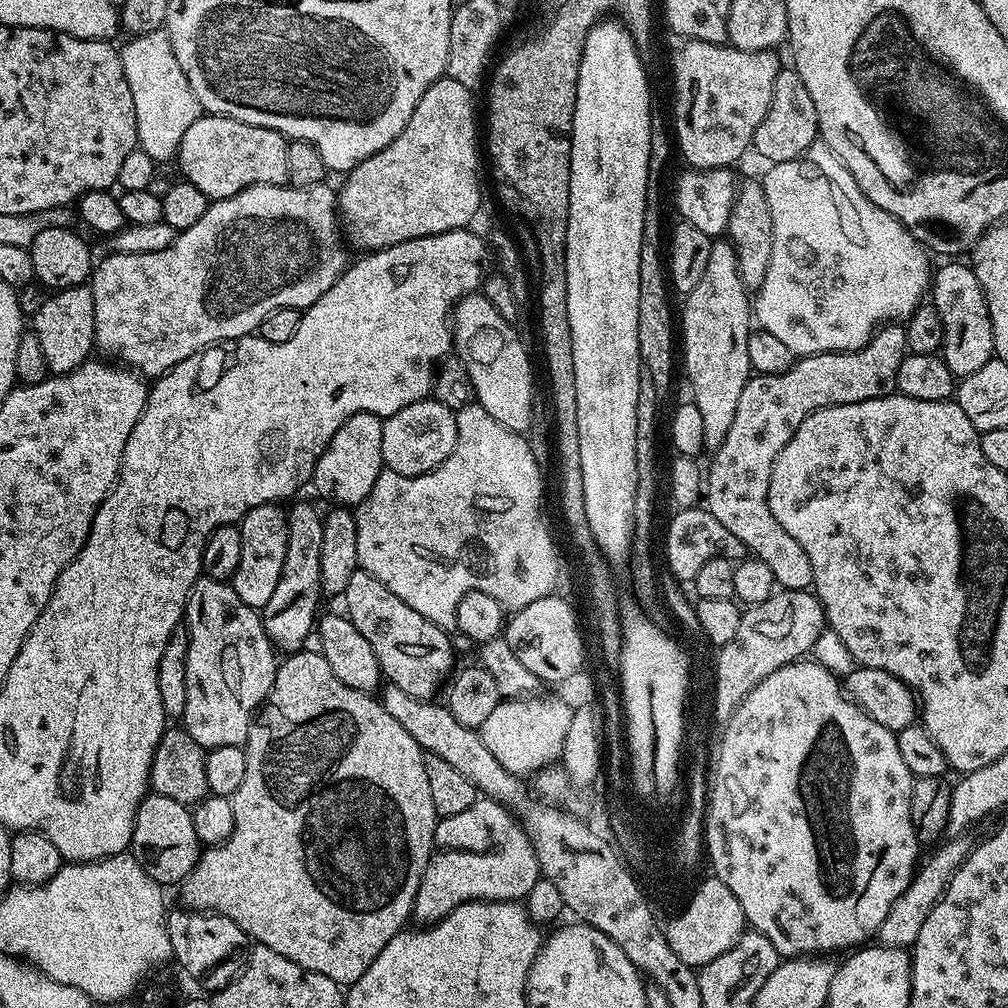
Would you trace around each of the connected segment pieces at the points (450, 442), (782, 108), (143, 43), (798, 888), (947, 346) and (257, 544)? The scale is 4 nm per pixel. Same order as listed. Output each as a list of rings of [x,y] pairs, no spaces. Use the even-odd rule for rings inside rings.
[[[434,398],[410,402],[398,414],[383,417],[382,458],[387,471],[403,476],[433,472],[454,450],[458,438],[456,412]]]
[[[781,67],[774,82],[770,110],[766,110],[766,118],[762,118],[762,122],[758,122],[758,130],[752,139],[754,152],[772,164],[790,162],[806,152],[811,144],[817,143],[819,131],[818,114],[814,110],[814,98],[810,98],[810,93],[806,90],[795,67]]]
[[[167,31],[144,32],[128,38],[120,48],[120,57],[122,70],[126,70],[126,82],[130,82],[130,94],[134,94],[138,146],[154,161],[171,161],[180,151],[182,134],[194,126],[202,109],[190,90],[190,82],[186,82],[186,74],[182,74],[182,66],[178,66],[174,58]]]
[[[814,658],[795,660],[793,664],[774,670],[727,717],[724,733],[720,736],[720,757],[716,760],[716,777],[710,780],[710,795],[707,797],[706,819],[704,820],[704,842],[706,860],[712,863],[711,871],[734,893],[734,898],[742,902],[745,921],[755,931],[766,934],[770,942],[784,958],[812,958],[817,954],[843,953],[855,949],[879,933],[890,906],[898,902],[902,890],[910,886],[912,877],[918,871],[916,855],[922,851],[922,845],[916,838],[914,822],[910,814],[912,781],[914,779],[910,766],[898,751],[896,733],[886,730],[874,718],[867,716],[857,704],[850,699],[842,687],[841,677],[834,675],[826,666]]]
[[[944,262],[939,269],[935,269],[930,281],[930,303],[936,307],[938,314],[942,317],[942,328],[944,330],[944,346],[942,358],[946,366],[952,372],[953,377],[963,378],[974,374],[974,370],[979,370],[981,366],[986,366],[986,362],[994,359],[994,334],[992,333],[992,323],[990,322],[990,310],[986,306],[986,298],[982,294],[982,286],[974,274],[974,270],[967,263]]]
[[[280,504],[254,506],[238,524],[242,534],[242,562],[232,575],[232,589],[246,602],[246,606],[262,610],[274,595],[278,578],[282,578],[282,562],[286,562],[286,542],[288,541],[288,514]]]

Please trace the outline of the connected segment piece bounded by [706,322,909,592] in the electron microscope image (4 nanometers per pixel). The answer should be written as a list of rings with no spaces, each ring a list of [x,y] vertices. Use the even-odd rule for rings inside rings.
[[[889,322],[876,329],[875,334],[870,338],[870,342],[866,342],[866,346],[862,346],[853,352],[818,352],[813,351],[811,354],[804,354],[797,359],[796,363],[790,366],[790,370],[786,370],[782,374],[766,374],[765,376],[756,374],[748,379],[746,386],[742,390],[742,395],[738,398],[738,410],[734,414],[734,422],[730,425],[730,430],[726,433],[726,438],[722,442],[722,446],[715,448],[711,455],[712,465],[706,468],[706,508],[718,521],[726,526],[726,530],[738,538],[742,542],[749,553],[755,559],[766,562],[766,566],[770,566],[770,571],[774,574],[777,585],[781,589],[789,592],[803,592],[812,588],[812,579],[814,578],[814,570],[810,566],[810,558],[806,558],[806,550],[802,550],[802,546],[798,546],[798,542],[794,542],[794,538],[790,538],[790,534],[786,534],[786,530],[782,530],[782,526],[778,526],[778,518],[774,518],[774,514],[770,514],[770,506],[768,505],[768,491],[770,490],[770,470],[774,470],[774,458],[778,458],[778,454],[782,450],[782,446],[786,446],[786,442],[790,442],[790,438],[794,438],[794,430],[798,430],[798,426],[802,426],[802,422],[810,414],[817,412],[819,408],[829,408],[835,404],[853,404],[854,402],[866,402],[873,400],[879,396],[890,396],[896,392],[896,379],[898,378],[898,366],[902,366],[905,356],[909,355],[908,339],[904,333],[905,325],[900,322]]]

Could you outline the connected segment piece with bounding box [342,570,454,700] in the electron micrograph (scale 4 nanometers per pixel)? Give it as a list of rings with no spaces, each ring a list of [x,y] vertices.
[[[355,572],[346,586],[342,603],[348,620],[354,622],[362,638],[370,642],[378,658],[380,675],[387,683],[398,686],[398,690],[406,690],[406,694],[414,698],[431,700],[437,695],[435,692],[439,690],[440,683],[442,688],[453,675],[452,640],[448,637],[451,635],[434,622],[422,618],[418,610],[410,610],[398,594],[382,586],[382,582],[369,572]]]

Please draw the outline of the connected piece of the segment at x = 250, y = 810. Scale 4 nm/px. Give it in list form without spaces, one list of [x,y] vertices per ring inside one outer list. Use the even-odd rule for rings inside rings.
[[[301,650],[291,653],[287,658],[279,661],[272,689],[268,691],[268,699],[257,711],[252,721],[252,729],[248,731],[248,742],[243,745],[246,754],[246,778],[242,778],[242,786],[238,786],[236,793],[230,797],[234,806],[234,830],[225,844],[213,844],[201,851],[200,860],[194,866],[194,870],[179,885],[178,891],[180,891],[181,898],[184,899],[181,900],[183,907],[191,908],[197,912],[217,912],[220,916],[230,918],[245,932],[249,941],[262,946],[270,946],[270,950],[282,954],[282,958],[290,958],[290,962],[298,962],[298,966],[302,966],[306,970],[326,974],[326,978],[330,978],[335,984],[350,986],[354,982],[358,982],[358,978],[362,978],[362,974],[366,974],[366,970],[370,970],[374,958],[378,958],[378,954],[382,954],[382,950],[388,945],[390,938],[394,938],[400,932],[405,931],[407,924],[404,923],[413,919],[412,907],[418,894],[418,886],[422,882],[422,874],[426,874],[426,866],[433,854],[432,843],[434,842],[438,817],[434,810],[434,798],[430,798],[430,781],[426,779],[426,762],[424,761],[426,753],[424,749],[418,746],[418,742],[414,742],[414,738],[410,738],[410,734],[406,734],[406,729],[395,718],[390,718],[390,714],[386,714],[386,710],[375,695],[354,690],[350,686],[346,686],[346,682],[338,682],[338,674],[334,674],[334,670],[330,670],[326,658],[319,651],[308,651]]]

